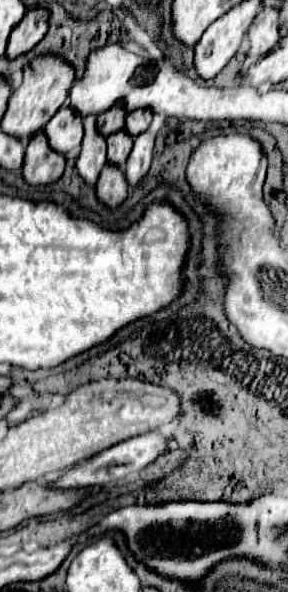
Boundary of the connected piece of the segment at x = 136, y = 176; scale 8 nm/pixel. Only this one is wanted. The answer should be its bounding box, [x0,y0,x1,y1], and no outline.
[125,130,155,186]

